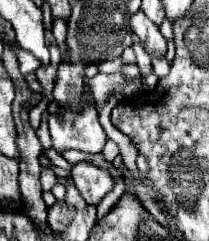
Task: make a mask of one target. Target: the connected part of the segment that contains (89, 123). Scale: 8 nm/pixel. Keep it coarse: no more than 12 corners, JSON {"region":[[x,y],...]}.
{"region":[[82,96],[82,110],[60,106],[48,128],[56,152],[96,154],[106,144],[98,110]]}

